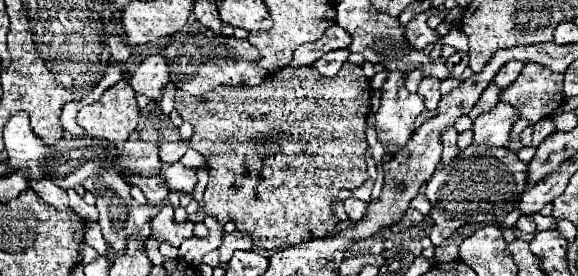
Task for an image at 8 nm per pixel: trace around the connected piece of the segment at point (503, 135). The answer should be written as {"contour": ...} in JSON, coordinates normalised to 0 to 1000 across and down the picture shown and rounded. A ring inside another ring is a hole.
{"contour":[[[862,373],[858,395],[830,417],[820,438],[820,518],[824,525],[837,518],[844,533],[879,525],[886,453],[896,431],[900,431],[900,402],[893,388],[886,388],[882,373]]]}

